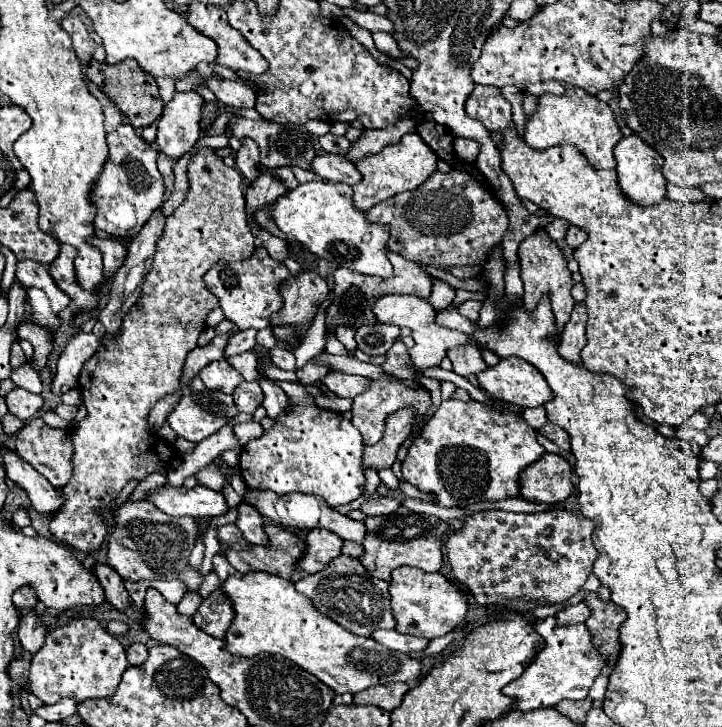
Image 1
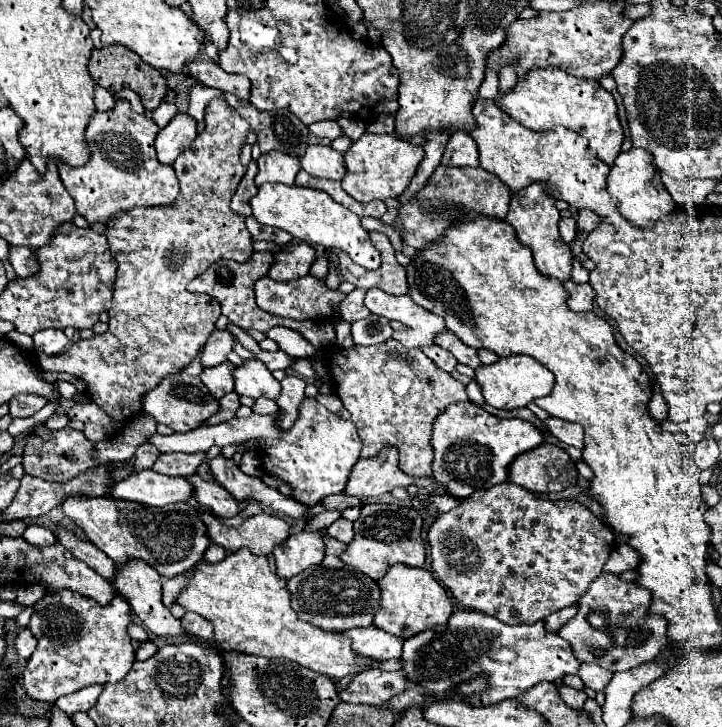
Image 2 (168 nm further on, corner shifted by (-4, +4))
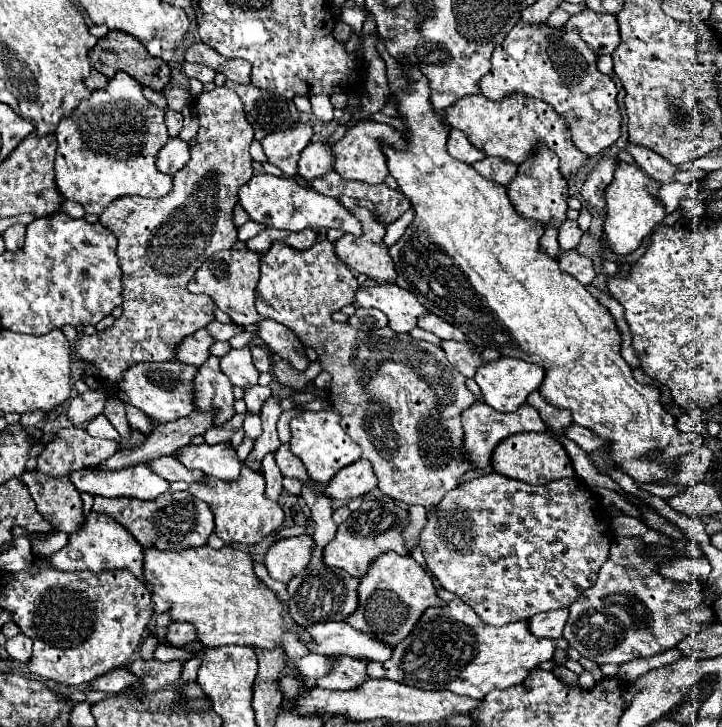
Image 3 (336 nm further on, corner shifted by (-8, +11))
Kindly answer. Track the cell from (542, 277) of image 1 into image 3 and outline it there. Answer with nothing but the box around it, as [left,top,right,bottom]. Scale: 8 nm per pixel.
[507,149,567,259]

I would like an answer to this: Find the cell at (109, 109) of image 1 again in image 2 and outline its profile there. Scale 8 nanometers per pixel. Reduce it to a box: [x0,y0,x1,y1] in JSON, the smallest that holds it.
[95,86,115,112]

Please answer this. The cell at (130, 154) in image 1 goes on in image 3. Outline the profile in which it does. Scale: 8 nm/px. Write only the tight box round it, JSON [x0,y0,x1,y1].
[55,73,173,215]

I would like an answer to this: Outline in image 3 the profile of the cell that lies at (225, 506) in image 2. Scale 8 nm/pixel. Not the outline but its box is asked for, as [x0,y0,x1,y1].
[151,455,205,483]

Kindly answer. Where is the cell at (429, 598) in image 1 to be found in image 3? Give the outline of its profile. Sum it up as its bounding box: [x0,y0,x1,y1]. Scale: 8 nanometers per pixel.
[347,553,447,645]

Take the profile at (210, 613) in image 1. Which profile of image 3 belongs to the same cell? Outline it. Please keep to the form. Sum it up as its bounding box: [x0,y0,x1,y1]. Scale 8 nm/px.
[167,621,197,647]

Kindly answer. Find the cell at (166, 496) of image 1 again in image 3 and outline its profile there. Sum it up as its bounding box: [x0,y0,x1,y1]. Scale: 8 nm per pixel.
[69,465,169,501]

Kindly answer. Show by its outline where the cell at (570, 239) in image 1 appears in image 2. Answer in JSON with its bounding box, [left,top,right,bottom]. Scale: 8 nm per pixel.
[577,210,601,234]

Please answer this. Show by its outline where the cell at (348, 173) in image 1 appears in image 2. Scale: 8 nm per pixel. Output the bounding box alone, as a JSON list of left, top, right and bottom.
[301,144,345,180]

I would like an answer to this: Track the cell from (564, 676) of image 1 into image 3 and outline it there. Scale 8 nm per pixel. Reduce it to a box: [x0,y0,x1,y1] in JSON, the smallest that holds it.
[383,599,569,699]

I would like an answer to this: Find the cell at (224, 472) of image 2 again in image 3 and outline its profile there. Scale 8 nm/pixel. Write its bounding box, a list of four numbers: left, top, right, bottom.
[177,443,243,481]

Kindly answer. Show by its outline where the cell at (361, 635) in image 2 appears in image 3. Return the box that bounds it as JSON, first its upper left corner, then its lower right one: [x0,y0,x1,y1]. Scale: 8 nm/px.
[307,621,393,661]

